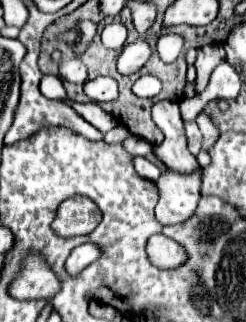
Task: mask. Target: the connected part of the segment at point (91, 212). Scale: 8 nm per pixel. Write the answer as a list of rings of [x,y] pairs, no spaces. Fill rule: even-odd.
[[[72,196],[58,206],[56,218],[52,222],[54,234],[60,238],[90,234],[100,224],[100,208],[84,196]]]

